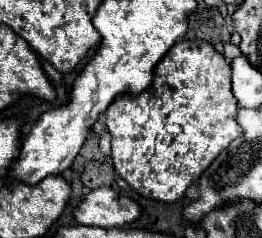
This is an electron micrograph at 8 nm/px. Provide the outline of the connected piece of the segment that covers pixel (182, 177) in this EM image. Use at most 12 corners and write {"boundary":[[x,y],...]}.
{"boundary":[[180,40],[106,110],[114,170],[176,202],[242,136],[230,64]]}

